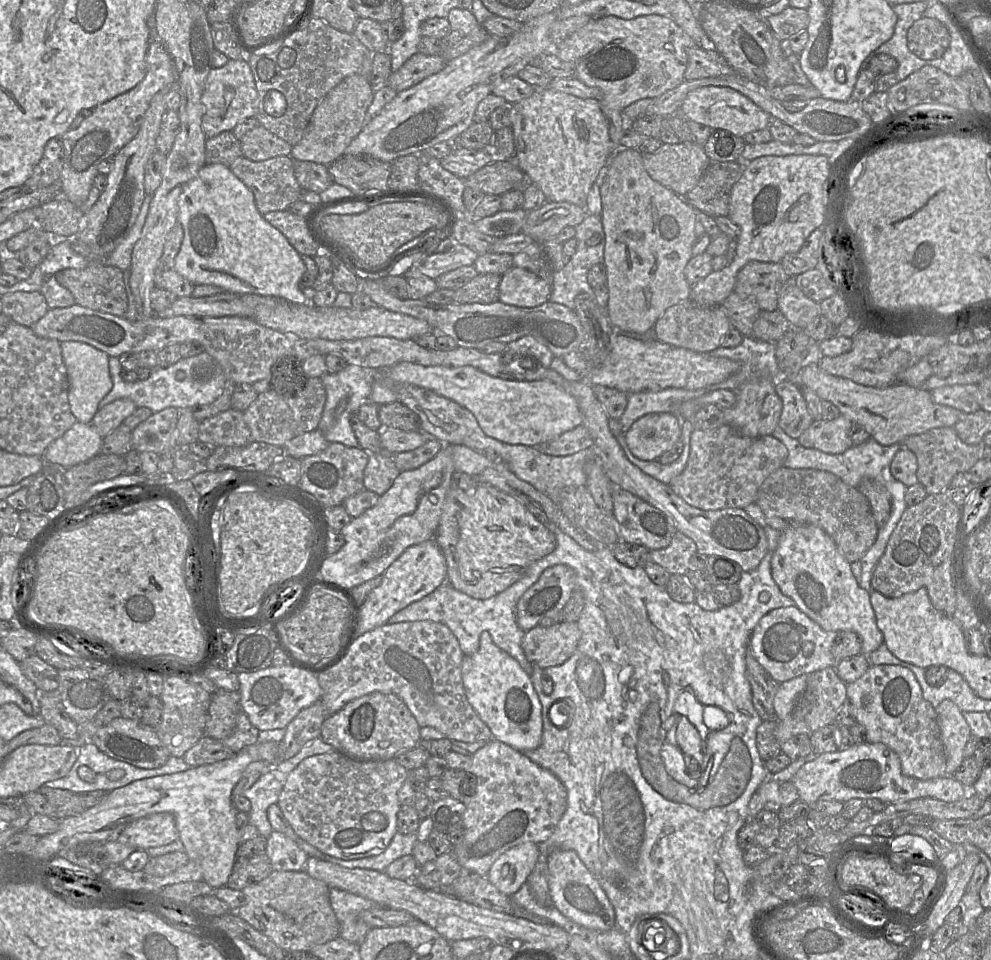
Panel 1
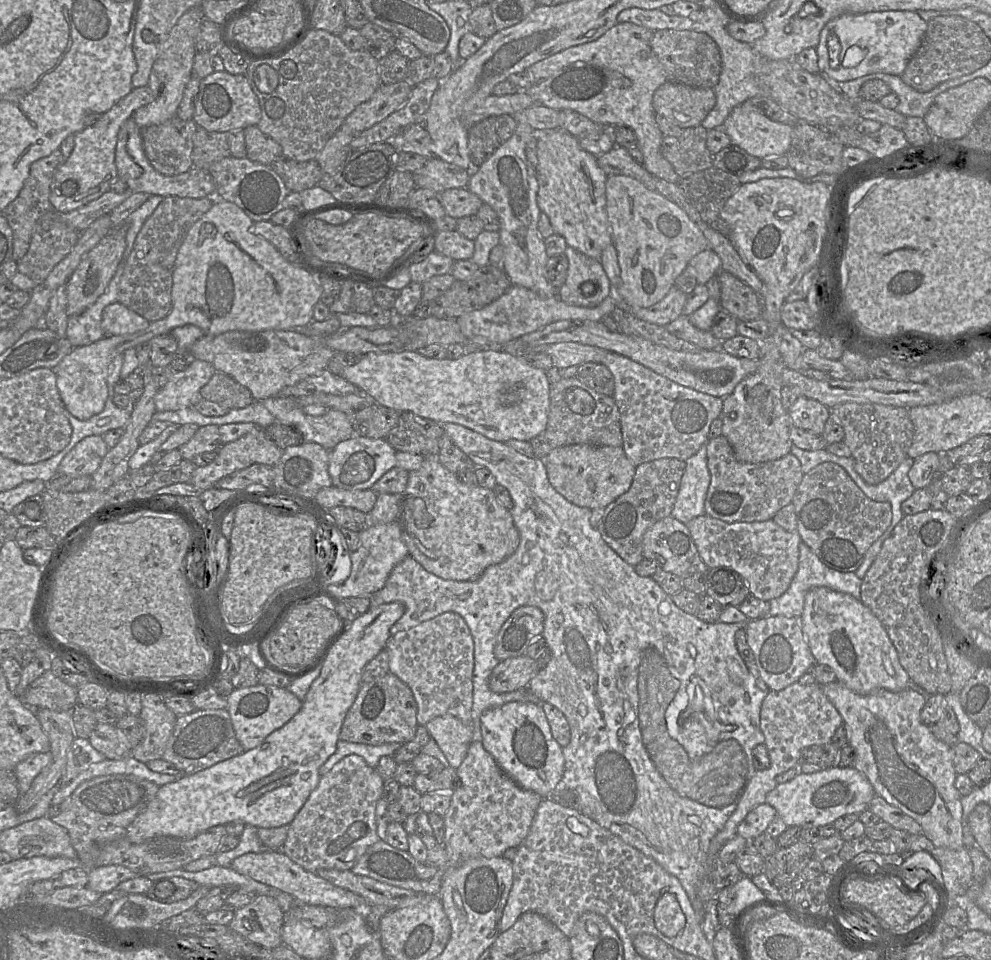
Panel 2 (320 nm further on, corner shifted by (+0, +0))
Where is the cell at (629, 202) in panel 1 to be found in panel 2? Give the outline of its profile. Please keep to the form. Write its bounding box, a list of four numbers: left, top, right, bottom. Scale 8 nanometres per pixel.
[606,176,709,310]

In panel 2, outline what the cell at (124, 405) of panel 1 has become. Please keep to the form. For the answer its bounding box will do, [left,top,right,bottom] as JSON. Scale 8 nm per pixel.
[57,436,109,477]

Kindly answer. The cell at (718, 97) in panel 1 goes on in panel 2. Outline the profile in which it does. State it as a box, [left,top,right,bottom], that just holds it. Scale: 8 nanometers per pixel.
[722,98,793,159]

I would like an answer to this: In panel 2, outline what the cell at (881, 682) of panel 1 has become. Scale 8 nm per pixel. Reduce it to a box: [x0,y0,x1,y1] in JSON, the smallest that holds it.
[821,681,962,850]

